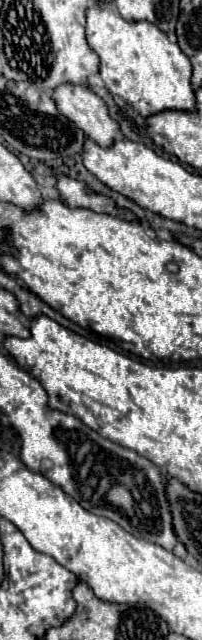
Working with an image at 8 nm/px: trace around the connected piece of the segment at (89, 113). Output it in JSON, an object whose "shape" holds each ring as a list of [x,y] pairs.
{"shape":[[[59,85],[53,91],[57,109],[73,121],[85,135],[101,147],[111,147],[119,135],[119,123],[109,115],[109,109],[101,97],[89,87]]]}

